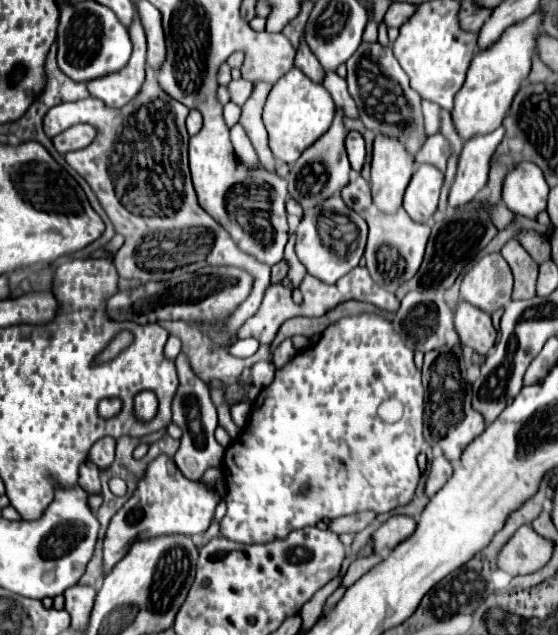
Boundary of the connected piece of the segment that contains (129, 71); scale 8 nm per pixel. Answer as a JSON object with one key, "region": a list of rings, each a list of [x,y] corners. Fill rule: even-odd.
{"region":[[[137,16],[129,28],[129,36],[133,42],[133,54],[131,54],[131,60],[127,62],[127,66],[119,72],[113,72],[113,74],[87,82],[91,96],[103,100],[107,106],[123,108],[139,92],[139,88],[145,82],[147,40],[144,28]]]}

